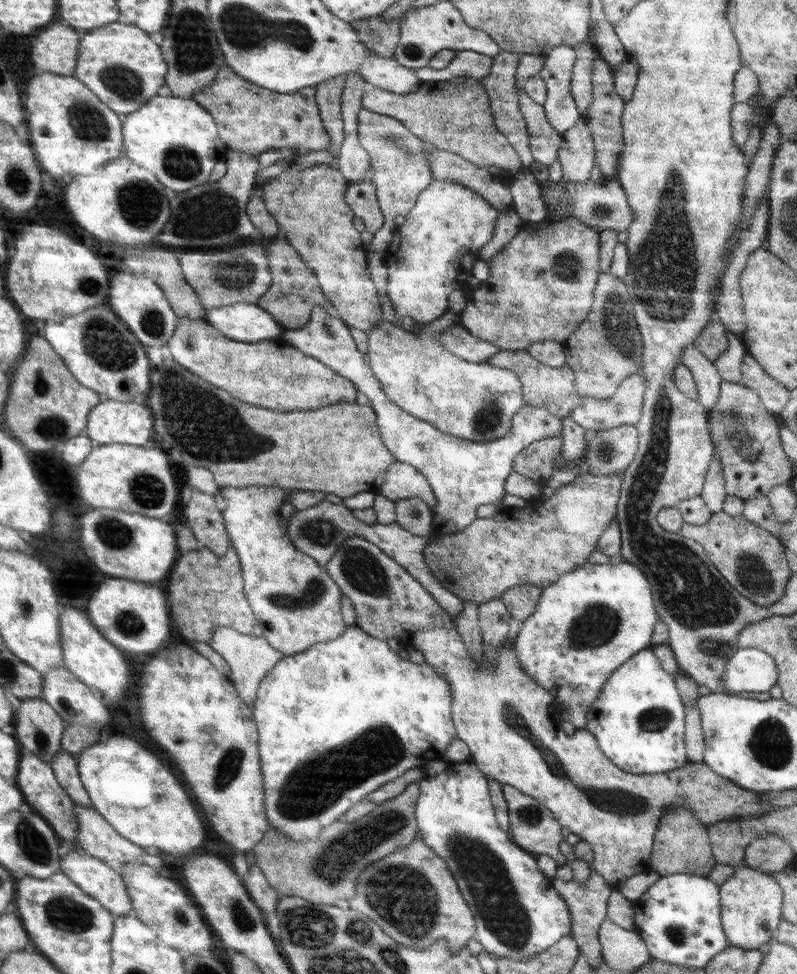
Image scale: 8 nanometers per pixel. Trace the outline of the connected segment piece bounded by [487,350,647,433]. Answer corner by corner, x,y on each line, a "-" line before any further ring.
498,351
487,358
487,363
511,370
518,375
526,405
545,408
558,418
571,418
589,433
592,430
608,430
616,426
635,425
641,419
645,388
647,388
642,373
636,373
624,379
610,398
598,400
591,396
580,396
576,392
574,386
576,378
569,366
564,365
562,368
546,366
538,362
528,351

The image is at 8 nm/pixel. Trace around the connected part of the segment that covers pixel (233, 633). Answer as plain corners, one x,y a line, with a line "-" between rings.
217,626
211,636
210,645
230,666
231,684
234,686
239,698
252,709
256,701
256,694
262,679
268,675
274,665
283,657
283,654
276,650
264,637
254,634
242,634
233,628

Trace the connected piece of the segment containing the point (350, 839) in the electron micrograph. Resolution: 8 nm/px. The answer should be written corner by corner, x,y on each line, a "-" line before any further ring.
418,781
413,782
404,789
402,794
381,805
376,805
376,809
363,818
356,819
355,822
334,821
330,826
321,829
316,838
307,840
307,842
292,840
287,834
270,827
264,833
264,838
254,848
251,848
255,864
260,867
269,885
280,896
300,897
308,902
316,902
316,904
338,906
338,902
350,900
356,894
356,878
368,864
384,859
401,846
408,846
417,837
416,804
419,794
419,783

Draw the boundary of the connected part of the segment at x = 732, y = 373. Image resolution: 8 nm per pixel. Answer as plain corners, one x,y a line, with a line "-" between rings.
726,330
727,347
722,351
713,365
717,368
718,374
723,381
737,382
741,379
741,362
746,356
747,350
740,339
736,338
732,332

